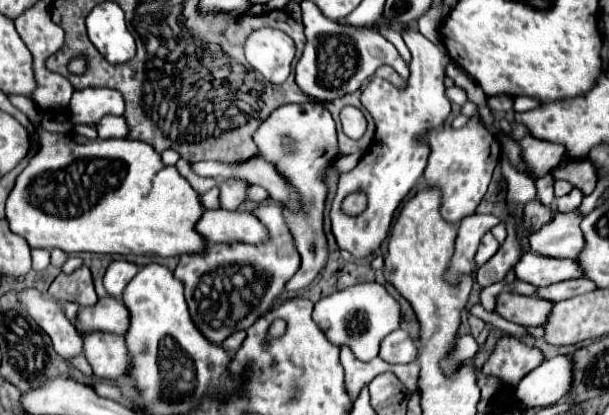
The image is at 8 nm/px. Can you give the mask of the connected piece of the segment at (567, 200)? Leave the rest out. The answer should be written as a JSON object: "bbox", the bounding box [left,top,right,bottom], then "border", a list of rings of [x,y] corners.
{"bbox":[555,188,583,212],"border":[[[573,188],[567,196],[557,198],[555,204],[557,204],[559,212],[569,212],[569,210],[575,210],[581,204],[581,200],[583,200],[583,192],[579,188]]]}

